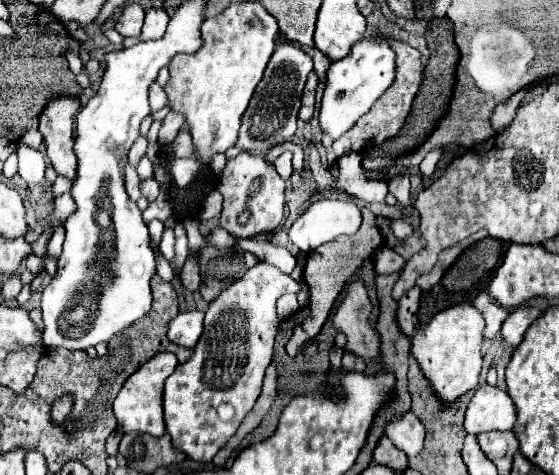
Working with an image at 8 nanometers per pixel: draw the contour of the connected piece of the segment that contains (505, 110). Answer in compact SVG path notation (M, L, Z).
M519 90L519 92L515 92L505 104L499 104L497 108L493 108L491 126L493 126L495 132L503 132L503 130L511 124L513 116L515 116L515 110L517 110L517 106L521 104L523 96L525 96L525 90Z

